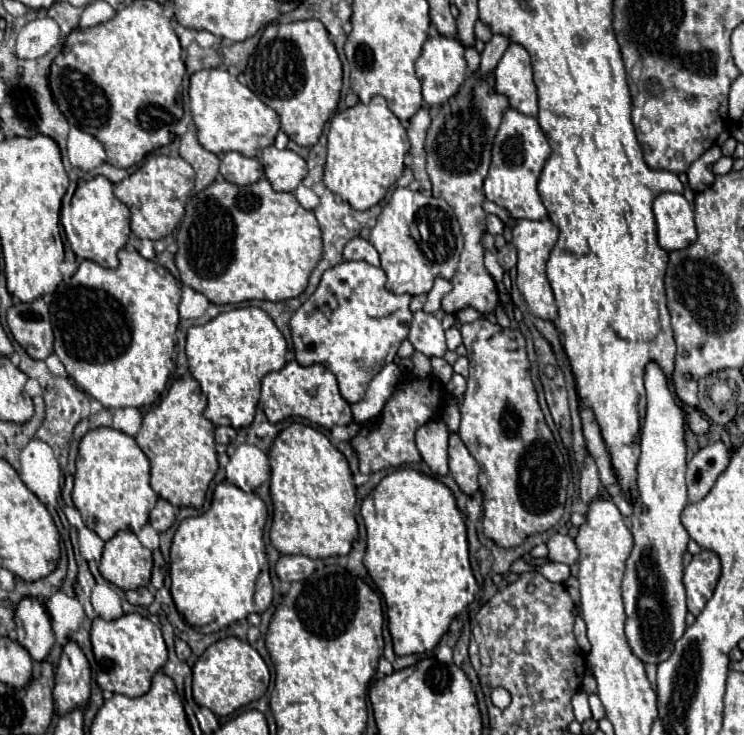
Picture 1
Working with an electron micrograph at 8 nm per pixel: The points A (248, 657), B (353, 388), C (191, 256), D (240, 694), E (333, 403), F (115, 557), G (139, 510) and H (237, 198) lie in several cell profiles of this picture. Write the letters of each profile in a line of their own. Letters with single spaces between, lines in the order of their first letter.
A D
B
C H
E
F
G

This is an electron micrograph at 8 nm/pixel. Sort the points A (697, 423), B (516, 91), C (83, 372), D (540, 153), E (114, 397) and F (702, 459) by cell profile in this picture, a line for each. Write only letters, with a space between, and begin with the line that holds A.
A
B
C E
D
F

